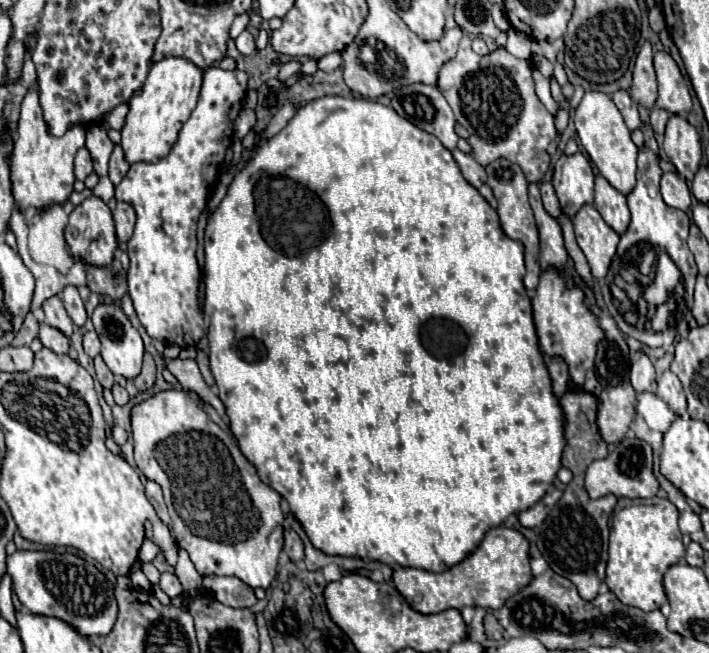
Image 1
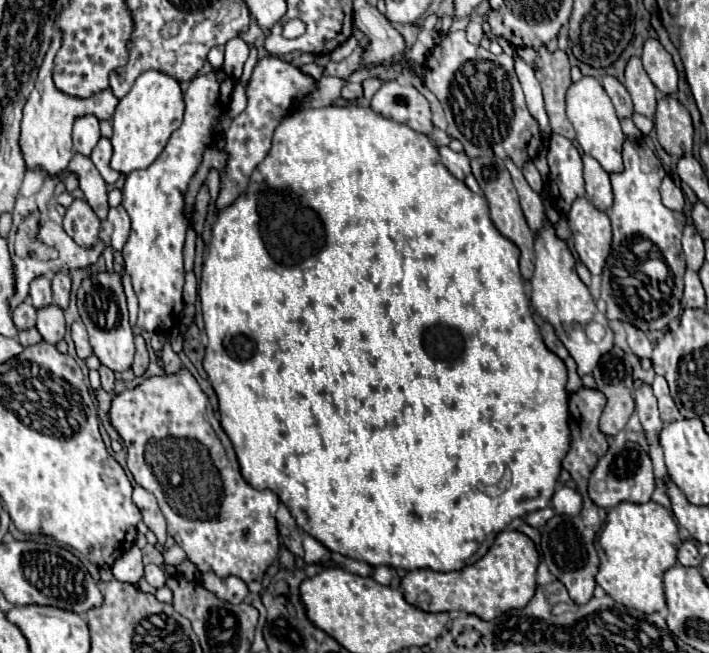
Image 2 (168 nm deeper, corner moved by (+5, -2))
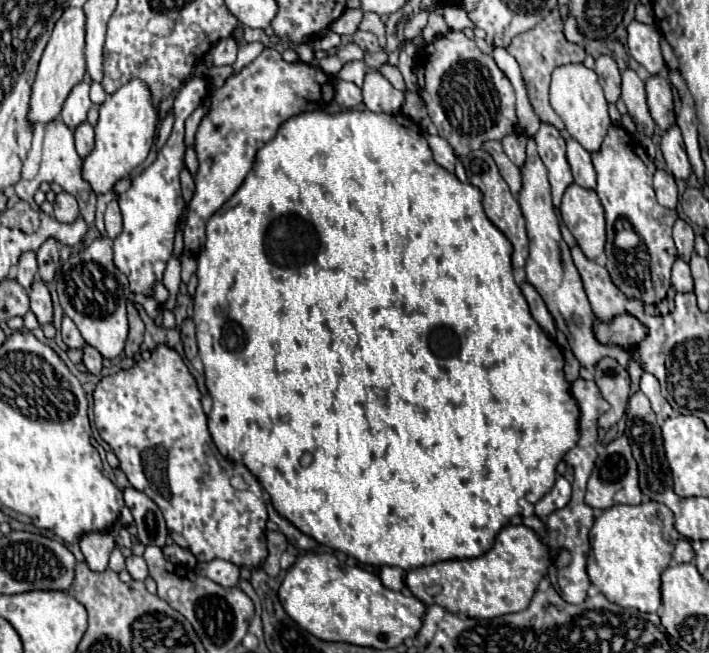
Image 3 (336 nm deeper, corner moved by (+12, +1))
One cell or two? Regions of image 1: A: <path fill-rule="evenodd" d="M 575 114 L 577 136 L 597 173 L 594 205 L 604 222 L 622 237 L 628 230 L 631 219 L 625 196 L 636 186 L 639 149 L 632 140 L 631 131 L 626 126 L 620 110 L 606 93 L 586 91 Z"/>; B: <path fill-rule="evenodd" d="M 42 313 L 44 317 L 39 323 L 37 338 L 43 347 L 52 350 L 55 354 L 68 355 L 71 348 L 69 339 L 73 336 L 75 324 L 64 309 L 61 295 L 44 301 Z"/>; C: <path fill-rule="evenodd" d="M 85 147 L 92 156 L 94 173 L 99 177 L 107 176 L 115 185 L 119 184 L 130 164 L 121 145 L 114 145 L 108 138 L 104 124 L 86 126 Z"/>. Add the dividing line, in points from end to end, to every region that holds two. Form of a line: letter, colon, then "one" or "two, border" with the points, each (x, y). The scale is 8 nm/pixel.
A: two, border (597, 175), (601, 175), (624, 196)
B: two, border (42, 322), (55, 329), (59, 329), (69, 338)
C: two, border (114, 145), (109, 155), (107, 175)

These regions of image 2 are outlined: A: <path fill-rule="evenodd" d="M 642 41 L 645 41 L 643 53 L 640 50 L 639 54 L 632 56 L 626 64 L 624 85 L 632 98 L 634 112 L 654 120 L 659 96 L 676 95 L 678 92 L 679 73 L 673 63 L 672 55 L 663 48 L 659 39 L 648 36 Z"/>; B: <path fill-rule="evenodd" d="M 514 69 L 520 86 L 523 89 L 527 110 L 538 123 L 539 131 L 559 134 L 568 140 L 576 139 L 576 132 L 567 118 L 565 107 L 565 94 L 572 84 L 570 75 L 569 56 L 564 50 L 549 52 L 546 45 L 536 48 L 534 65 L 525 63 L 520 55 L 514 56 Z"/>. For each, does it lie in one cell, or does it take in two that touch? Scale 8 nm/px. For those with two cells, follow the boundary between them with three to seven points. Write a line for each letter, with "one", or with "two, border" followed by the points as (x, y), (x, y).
A: two, border (639, 54), (642, 68), (659, 95)
B: two, border (532, 67), (541, 89), (543, 105), (551, 131)

